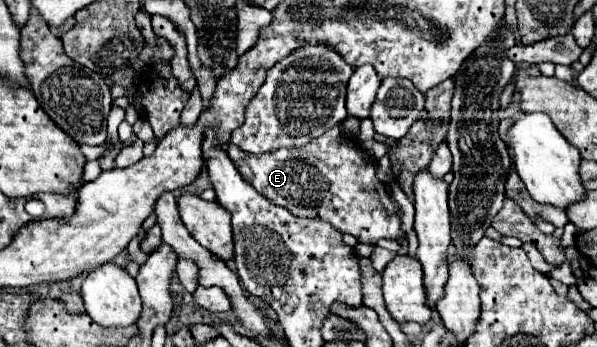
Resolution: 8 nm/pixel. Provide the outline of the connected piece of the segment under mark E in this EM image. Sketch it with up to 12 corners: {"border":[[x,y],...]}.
{"border":[[334,125],[260,155],[244,181],[362,243],[398,241],[402,209],[374,159]]}

